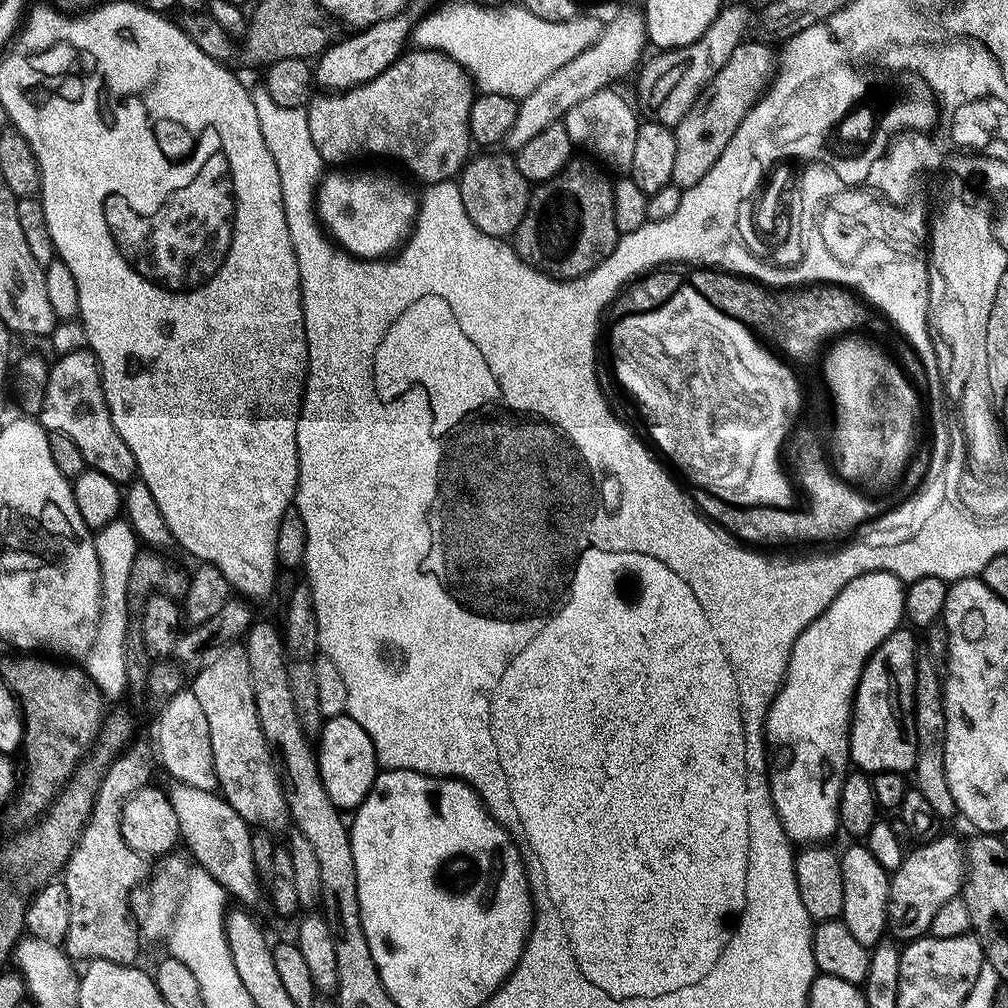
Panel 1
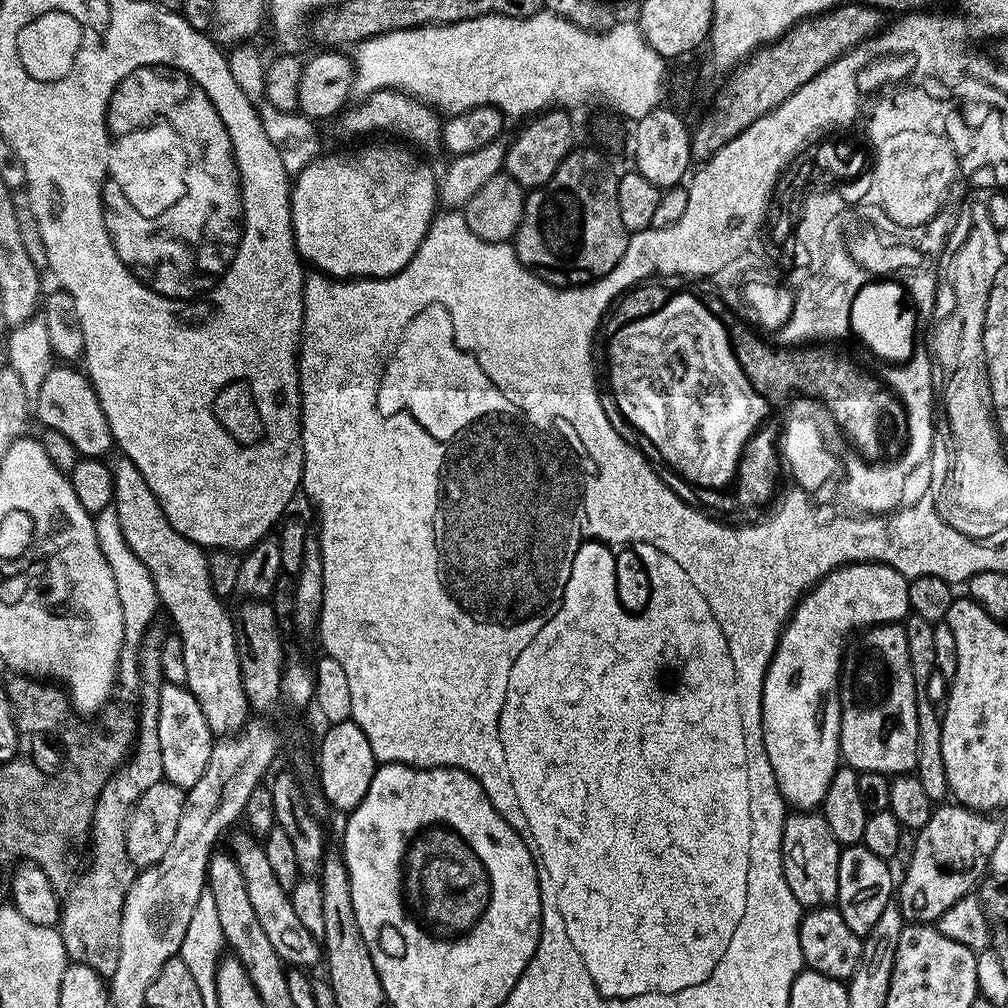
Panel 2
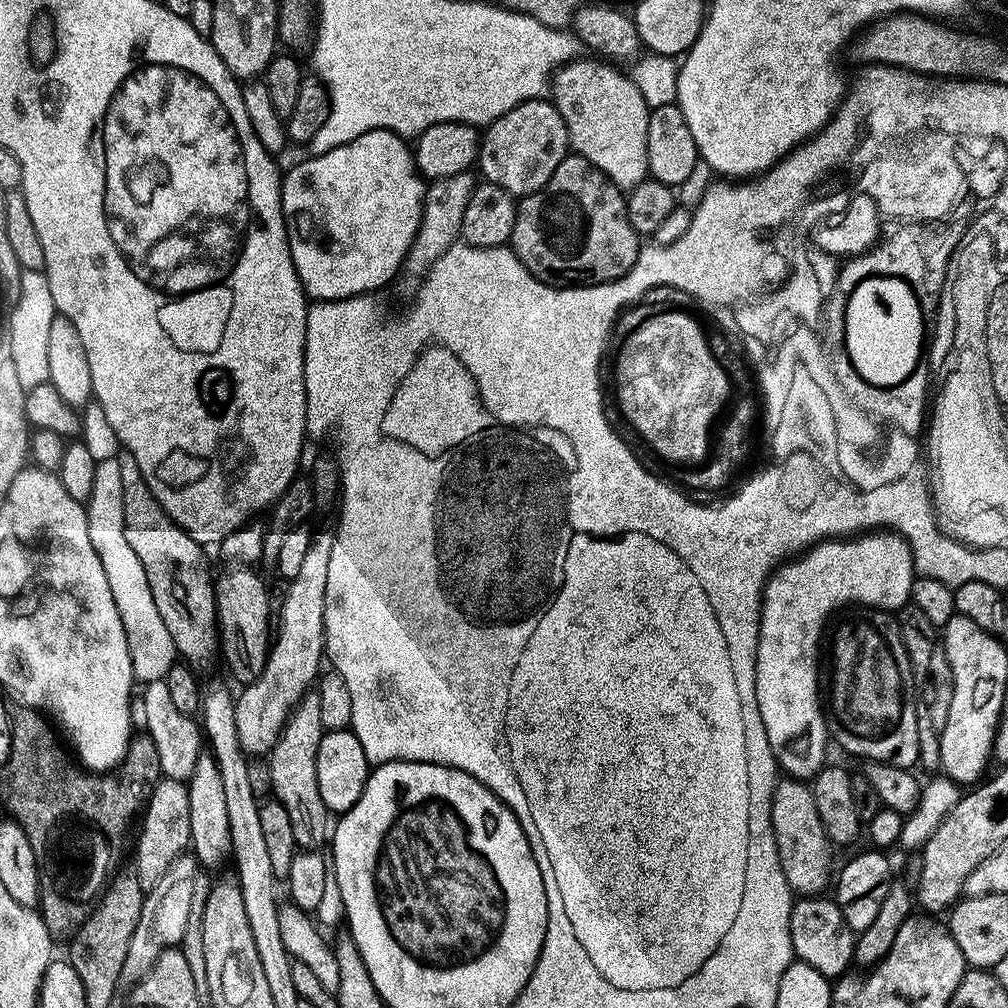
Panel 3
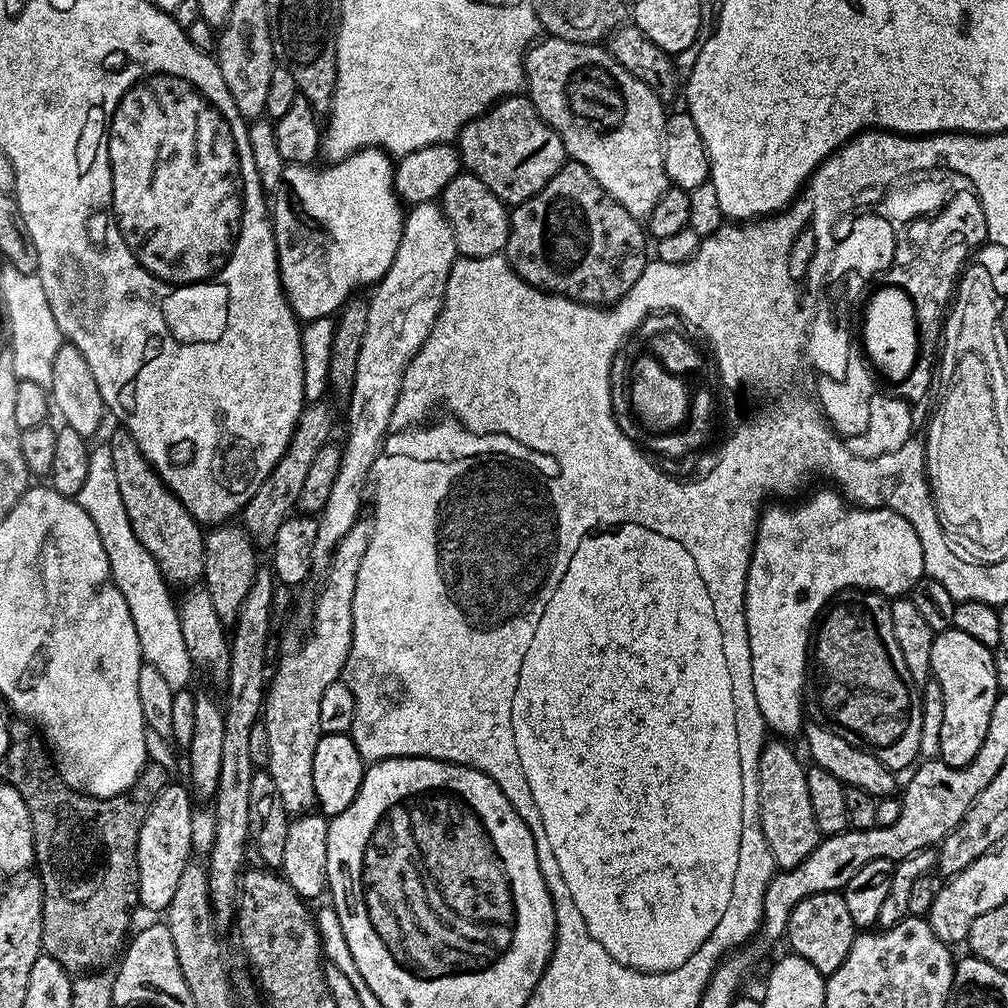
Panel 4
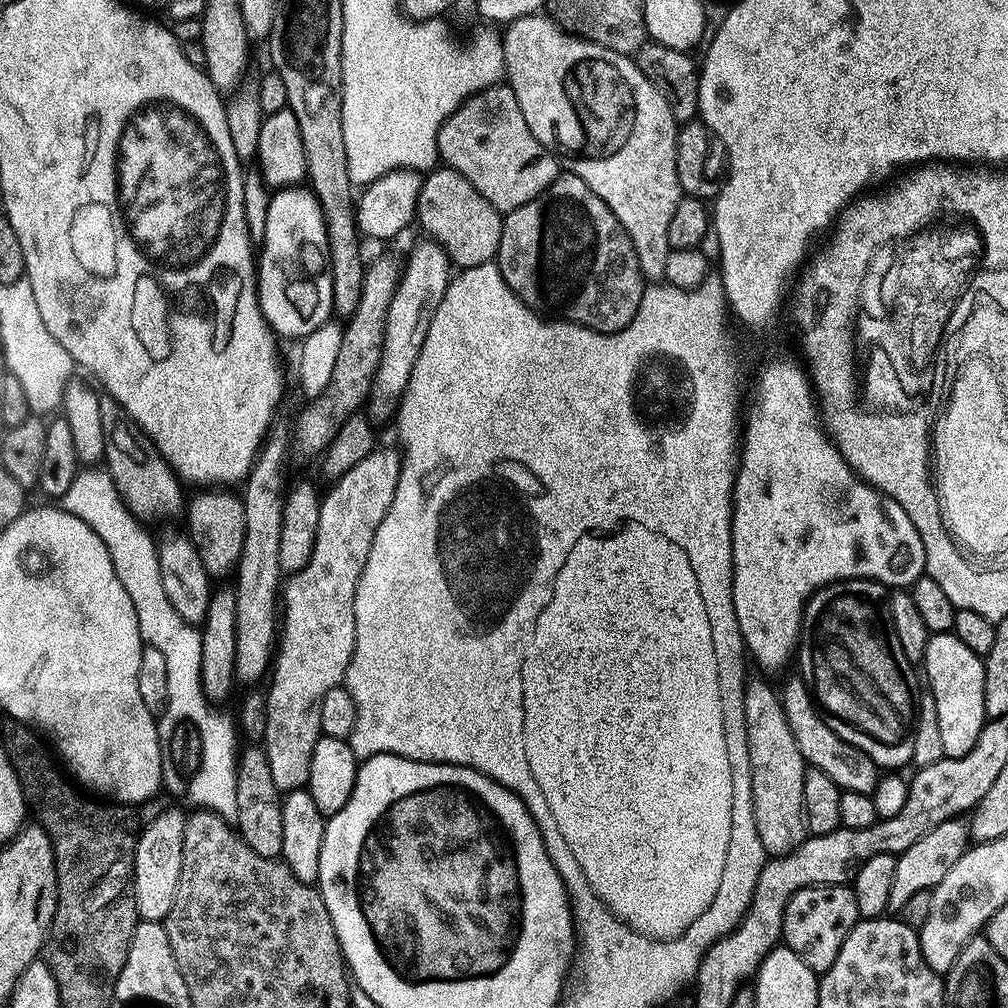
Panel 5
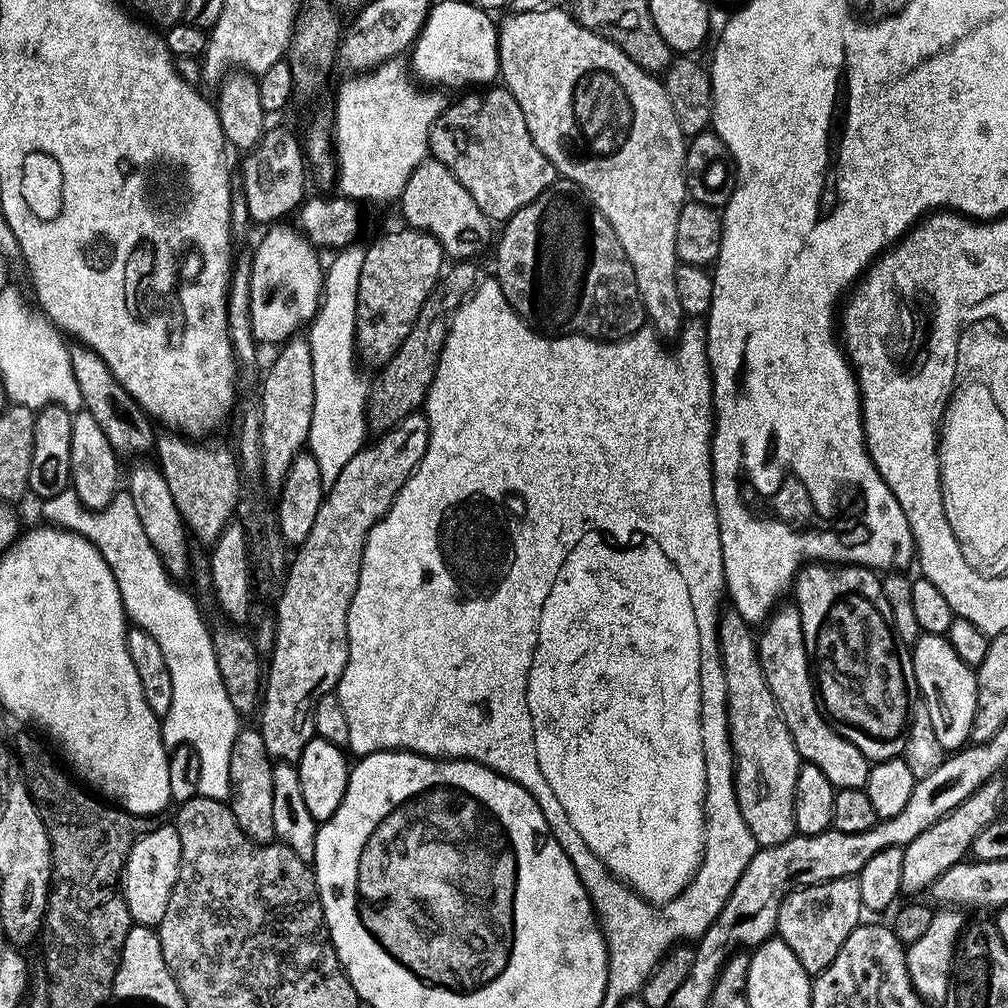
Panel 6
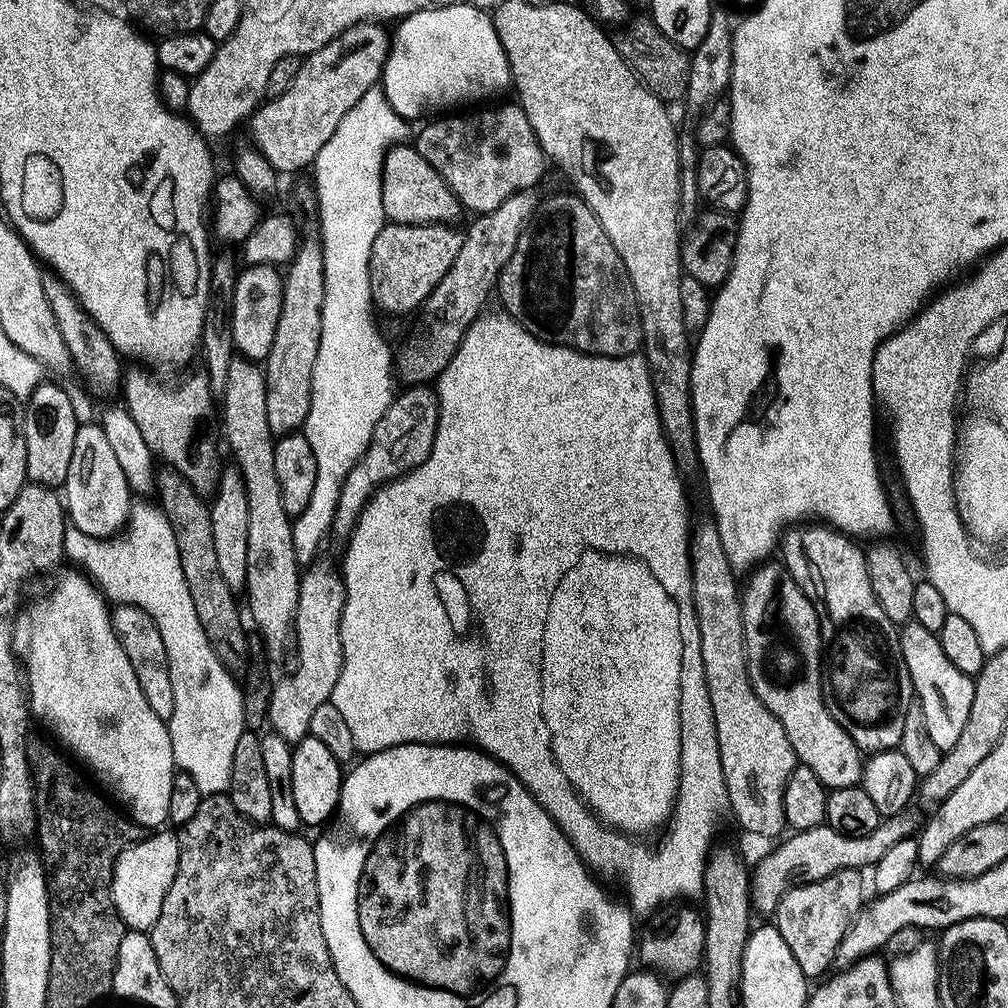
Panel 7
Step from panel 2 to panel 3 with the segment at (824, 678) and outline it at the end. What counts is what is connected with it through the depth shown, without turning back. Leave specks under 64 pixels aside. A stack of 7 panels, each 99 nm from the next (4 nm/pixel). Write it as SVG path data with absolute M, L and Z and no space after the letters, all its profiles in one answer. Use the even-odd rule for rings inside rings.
M873 530L867 534L857 535L855 538L833 538L822 540L819 544L813 544L803 554L797 555L791 562L785 562L768 577L768 583L764 585L764 595L760 602L760 637L758 638L758 650L756 651L756 697L758 698L758 710L762 714L762 722L766 726L766 738L772 747L772 753L776 755L777 765L784 768L789 777L811 778L820 771L825 763L820 752L830 752L830 732L826 727L826 712L820 709L820 635L824 632L824 623L828 615L835 608L843 604L847 606L867 606L869 608L883 608L885 610L899 610L909 603L914 571L912 566L912 552L907 542L901 536L897 536L891 530Z

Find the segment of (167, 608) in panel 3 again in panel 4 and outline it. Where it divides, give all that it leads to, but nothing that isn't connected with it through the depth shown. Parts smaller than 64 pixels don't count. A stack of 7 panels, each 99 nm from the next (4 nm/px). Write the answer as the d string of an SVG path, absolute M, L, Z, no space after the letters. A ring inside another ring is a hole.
M138 450L131 451L113 451L114 474L111 477L118 493L119 507L126 520L132 523L130 532L137 536L137 545L143 547L145 553L156 561L169 585L199 581L204 575L205 533L201 525L188 513L186 506L182 506L178 497L160 481L160 476L150 467L147 458Z

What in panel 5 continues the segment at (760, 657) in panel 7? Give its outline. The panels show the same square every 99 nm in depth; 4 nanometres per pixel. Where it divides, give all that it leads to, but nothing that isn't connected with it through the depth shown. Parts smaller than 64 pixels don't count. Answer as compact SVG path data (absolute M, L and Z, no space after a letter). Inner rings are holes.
M793 674L785 682L784 689L782 687L779 689L778 695L780 705L786 714L786 722L790 722L790 734L794 734L798 750L802 750L805 765L822 770L822 774L834 778L836 785L843 791L857 791L858 794L871 796L882 775L880 765L875 764L862 750L850 746L850 742L838 738L834 730L830 730L828 720L821 715L814 703L809 685L799 675Z

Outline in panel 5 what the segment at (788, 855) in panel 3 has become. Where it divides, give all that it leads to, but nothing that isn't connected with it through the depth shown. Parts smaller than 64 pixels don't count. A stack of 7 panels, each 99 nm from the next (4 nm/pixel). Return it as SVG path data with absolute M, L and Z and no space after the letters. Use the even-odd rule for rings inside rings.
M749 679L745 683L744 721L750 754L754 826L769 857L785 856L810 835L802 802L802 778L806 767L802 750L798 750L794 734L790 734L790 722L786 722L777 689L772 689L764 680Z

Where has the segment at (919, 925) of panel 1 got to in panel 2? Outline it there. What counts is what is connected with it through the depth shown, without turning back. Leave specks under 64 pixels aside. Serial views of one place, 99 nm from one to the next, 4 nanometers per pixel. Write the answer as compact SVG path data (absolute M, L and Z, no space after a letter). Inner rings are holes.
M959 802L941 803L933 811L930 822L926 822L926 826L915 833L910 864L903 869L904 877L901 880L899 877L898 880L898 903L905 921L932 924L942 914L946 914L946 910L950 910L954 902L969 895L981 883L980 875L989 871L992 855L998 846L998 838L1006 830L1005 825L1000 825L998 821L992 819L996 818L977 812L974 808L965 808Z

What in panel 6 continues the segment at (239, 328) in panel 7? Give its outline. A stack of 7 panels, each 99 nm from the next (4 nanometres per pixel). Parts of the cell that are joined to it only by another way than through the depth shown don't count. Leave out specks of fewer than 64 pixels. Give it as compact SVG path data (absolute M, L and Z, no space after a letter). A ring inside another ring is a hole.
M272 226L267 229L268 232L260 240L260 245L257 246L256 250L251 253L252 255L252 273L250 274L250 306L249 316L252 319L252 330L253 338L261 345L273 344L273 346L279 346L284 343L285 340L291 340L293 336L297 335L305 326L311 325L312 319L316 317L316 311L320 308L320 298L324 291L324 274L325 269L320 268L320 260L317 249L308 240L307 236L301 234L295 227L292 228L280 228L284 226Z

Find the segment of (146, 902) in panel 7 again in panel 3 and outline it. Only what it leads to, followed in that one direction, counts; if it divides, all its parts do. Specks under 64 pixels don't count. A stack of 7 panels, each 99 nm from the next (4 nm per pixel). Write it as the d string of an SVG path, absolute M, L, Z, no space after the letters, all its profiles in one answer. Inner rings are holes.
M162 778L148 795L148 802L142 809L140 837L136 840L136 868L134 875L141 884L151 886L160 881L162 874L170 870L177 858L185 855L192 839L190 830L190 794L183 780Z

